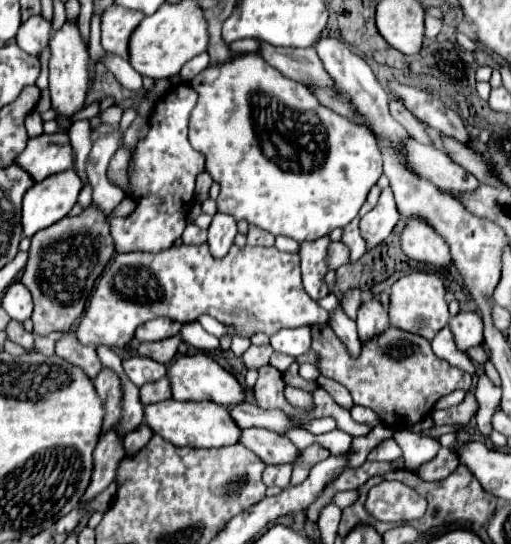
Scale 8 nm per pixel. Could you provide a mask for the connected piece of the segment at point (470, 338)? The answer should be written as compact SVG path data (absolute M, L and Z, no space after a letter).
M475 311L459 313L449 323L455 343L461 347L461 351L467 351L469 347L483 343L483 331L481 331L481 317Z

